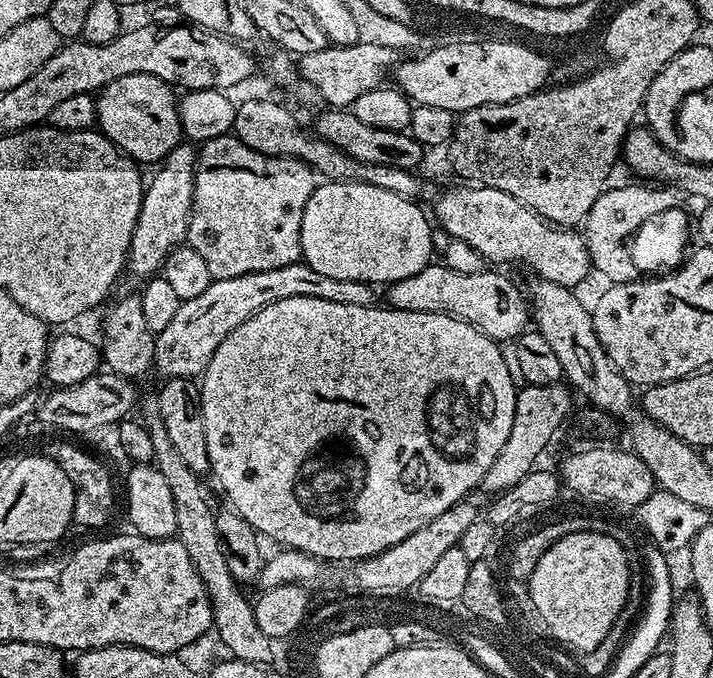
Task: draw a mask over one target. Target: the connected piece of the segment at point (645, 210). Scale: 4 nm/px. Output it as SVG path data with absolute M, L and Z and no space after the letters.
M644 182L636 183L640 184L620 184L617 188L615 186L605 188L604 192L598 198L598 202L594 202L594 206L590 206L590 214L584 219L582 225L582 235L588 247L590 258L592 259L593 269L597 273L600 271L605 276L605 281L614 284L625 284L626 282L637 279L638 271L634 266L634 262L631 261L628 243L639 227L648 219L654 219L664 211L681 207L682 204L682 201L679 200L681 197L671 187L649 186Z

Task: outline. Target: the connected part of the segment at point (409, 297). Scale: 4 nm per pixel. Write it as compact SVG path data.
M429 262L418 274L410 274L410 278L402 278L398 282L387 285L387 307L406 310L407 312L441 312L447 316L457 316L460 320L472 324L480 332L484 332L497 342L515 341L521 332L525 331L530 324L530 308L526 303L525 293L508 276L503 276L503 271L485 270L478 274L457 274L450 270L442 262Z

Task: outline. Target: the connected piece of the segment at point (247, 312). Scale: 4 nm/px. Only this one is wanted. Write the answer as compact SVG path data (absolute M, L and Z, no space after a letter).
M300 260L275 270L252 271L250 274L238 275L237 278L215 279L196 298L181 301L173 321L155 335L153 369L163 379L178 376L196 378L203 375L210 358L226 336L262 306L272 302L282 301L284 298L312 297L342 305L373 307L377 303L376 292L377 289L371 284L352 279L329 278Z

